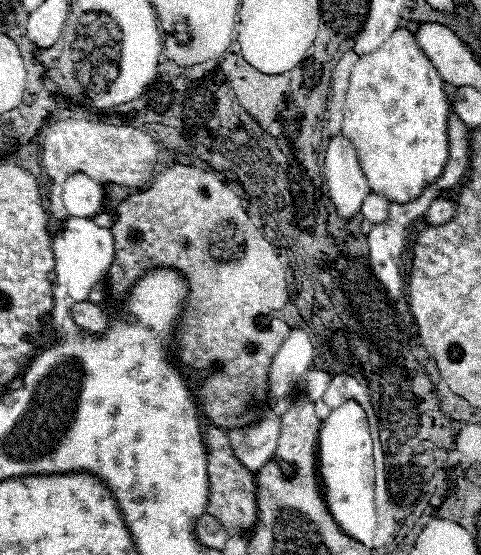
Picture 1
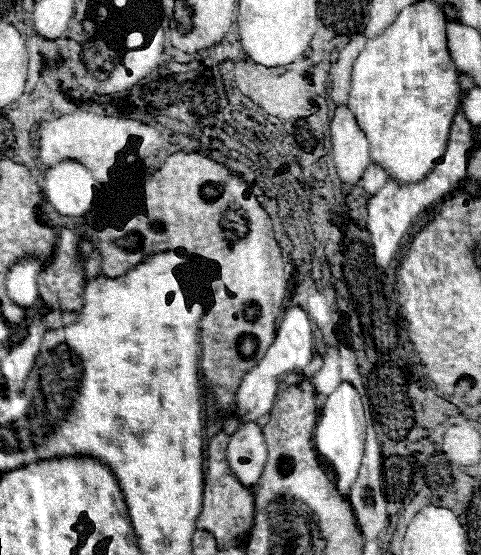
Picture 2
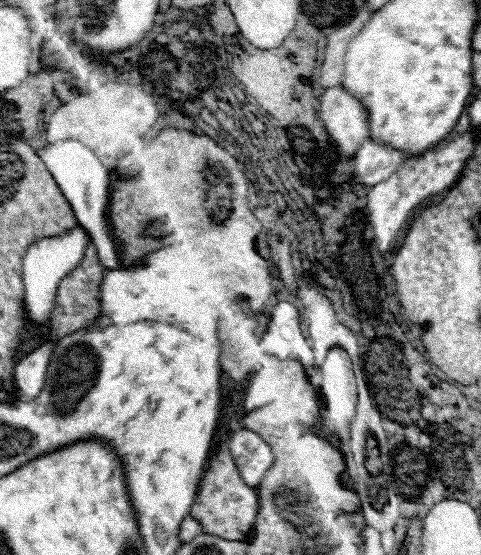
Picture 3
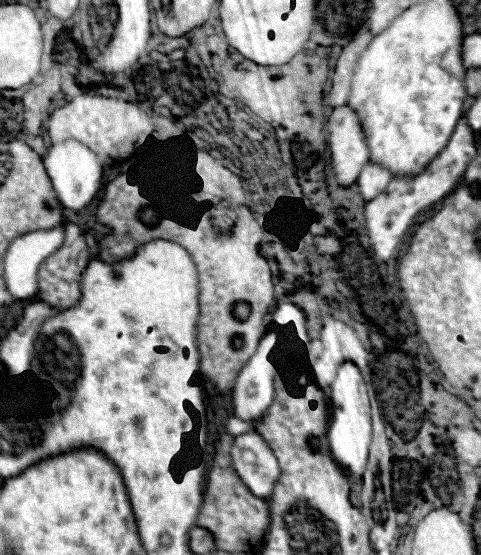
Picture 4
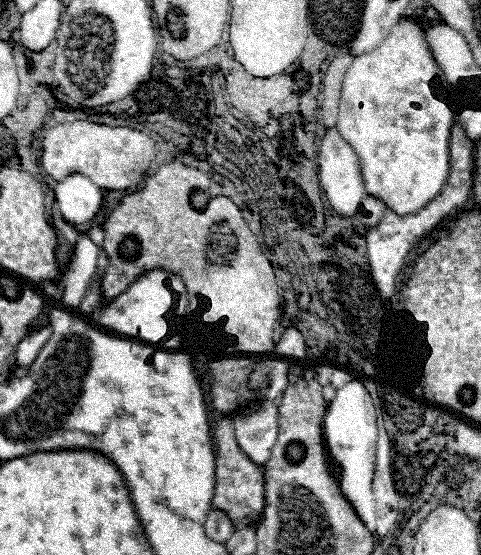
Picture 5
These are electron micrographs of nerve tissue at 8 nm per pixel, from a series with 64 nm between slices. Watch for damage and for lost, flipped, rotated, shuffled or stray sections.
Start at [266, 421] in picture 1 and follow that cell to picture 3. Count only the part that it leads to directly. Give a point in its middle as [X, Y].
[252, 455]

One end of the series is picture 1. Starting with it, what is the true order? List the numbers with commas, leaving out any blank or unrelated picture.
1, 5, 2, 4, 3

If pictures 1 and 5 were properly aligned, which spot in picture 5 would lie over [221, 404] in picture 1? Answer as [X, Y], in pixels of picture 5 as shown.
[225, 395]

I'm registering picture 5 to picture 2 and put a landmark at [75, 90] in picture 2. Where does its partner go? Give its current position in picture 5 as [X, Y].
[68, 94]

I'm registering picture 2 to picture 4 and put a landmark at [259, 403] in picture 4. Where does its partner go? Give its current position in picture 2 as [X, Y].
[259, 406]

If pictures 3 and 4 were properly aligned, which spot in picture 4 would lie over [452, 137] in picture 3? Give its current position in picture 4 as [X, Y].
[448, 144]

